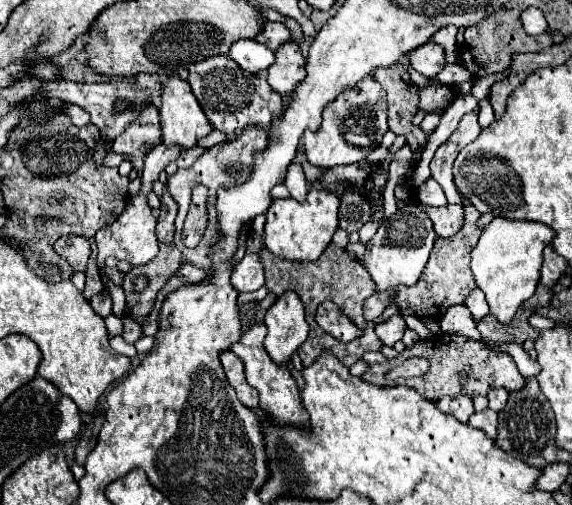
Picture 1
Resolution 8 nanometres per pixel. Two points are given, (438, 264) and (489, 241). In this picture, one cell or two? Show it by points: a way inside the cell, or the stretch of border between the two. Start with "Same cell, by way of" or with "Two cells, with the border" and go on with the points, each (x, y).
Two cells, with the border (477, 287), (471, 271), (471, 253), (474, 246), (478, 243), (484, 228)

